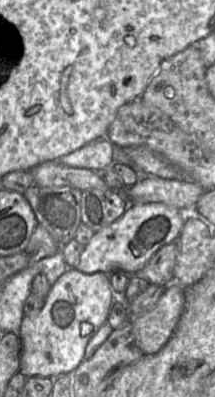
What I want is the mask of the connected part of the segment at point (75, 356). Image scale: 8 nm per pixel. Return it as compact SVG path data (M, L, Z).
M68 268L51 286L41 311L36 316L24 315L22 319L19 372L27 377L49 378L72 374L84 361L89 341L107 322L113 302L114 292L108 274L86 274Z

